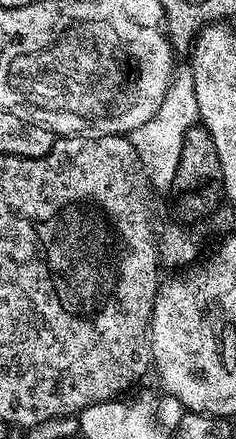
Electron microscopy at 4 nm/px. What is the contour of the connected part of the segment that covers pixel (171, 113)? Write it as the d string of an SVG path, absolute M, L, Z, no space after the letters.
M188 64L177 65L173 69L171 84L167 88L162 105L158 108L158 114L128 134L131 145L138 151L139 158L143 162L144 172L148 176L148 183L153 191L160 193L173 189L172 184L177 174L185 134L195 127L199 121L199 115L192 67Z

